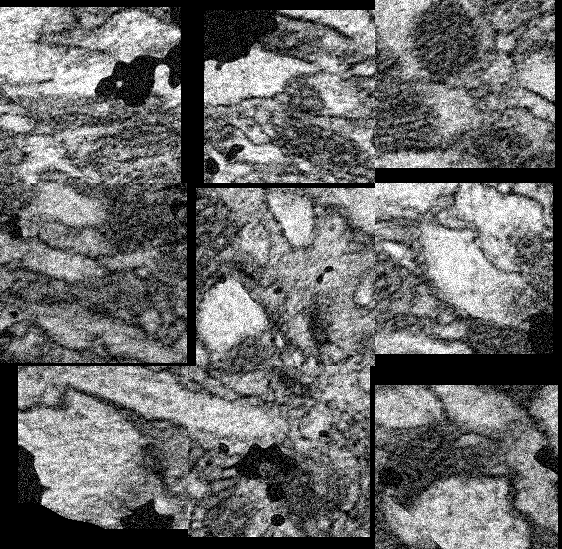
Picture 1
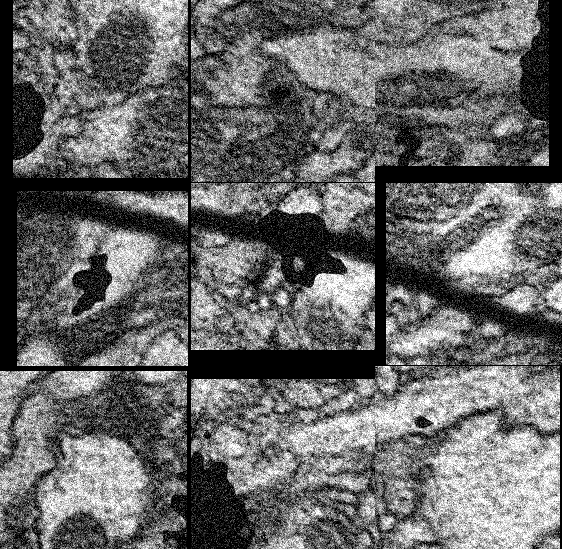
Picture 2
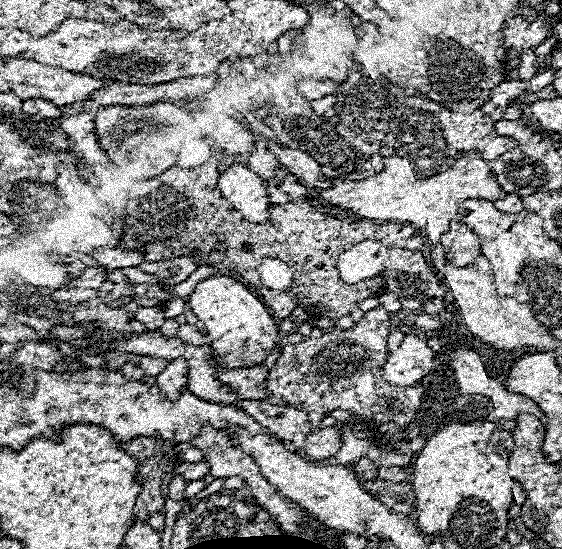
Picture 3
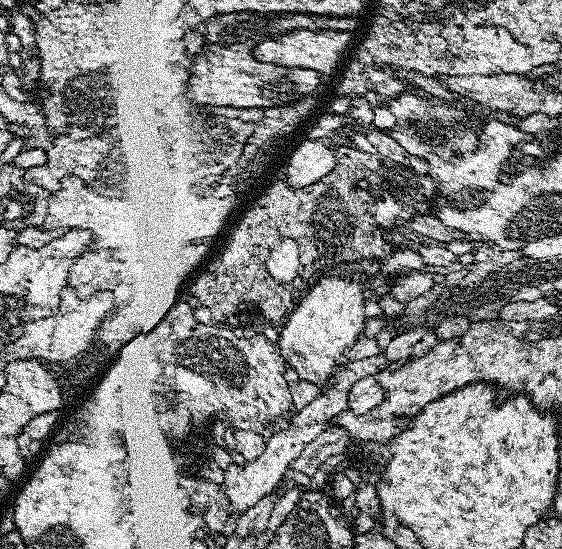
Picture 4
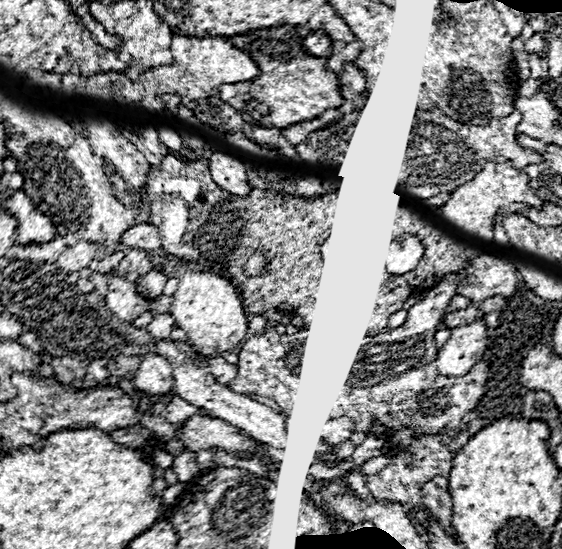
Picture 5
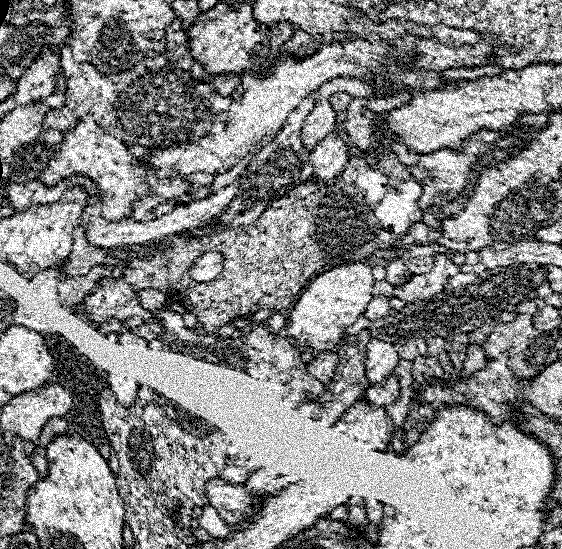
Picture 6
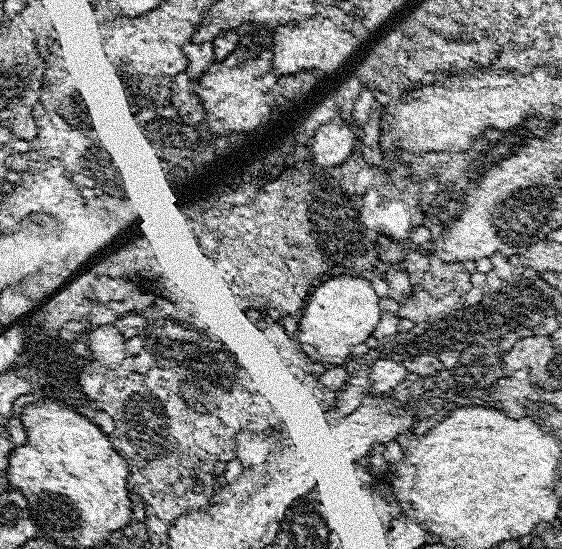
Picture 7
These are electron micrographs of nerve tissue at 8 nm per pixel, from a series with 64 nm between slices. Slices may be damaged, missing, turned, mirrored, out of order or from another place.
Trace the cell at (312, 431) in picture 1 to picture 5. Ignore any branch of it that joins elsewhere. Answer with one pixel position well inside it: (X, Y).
(333, 432)

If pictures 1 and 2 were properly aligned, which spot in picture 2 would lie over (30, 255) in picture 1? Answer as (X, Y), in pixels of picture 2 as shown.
(525, 302)

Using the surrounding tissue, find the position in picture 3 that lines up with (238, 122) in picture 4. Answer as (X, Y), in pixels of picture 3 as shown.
(331, 102)

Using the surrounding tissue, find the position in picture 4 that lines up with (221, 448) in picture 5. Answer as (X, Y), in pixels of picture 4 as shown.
(315, 469)

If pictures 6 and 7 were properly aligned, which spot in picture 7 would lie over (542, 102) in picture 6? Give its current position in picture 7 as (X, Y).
(547, 101)

